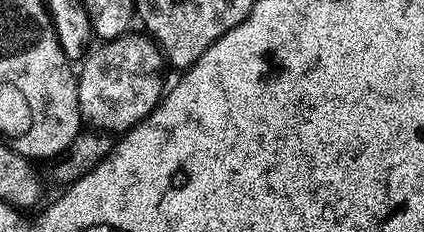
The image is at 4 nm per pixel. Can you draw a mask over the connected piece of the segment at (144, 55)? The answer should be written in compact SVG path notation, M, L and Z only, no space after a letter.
M144 32L122 34L120 38L110 38L102 41L100 45L98 50L97 47L90 49L79 66L77 91L79 92L81 116L88 125L89 122L93 125L90 127L94 131L120 136L126 130L130 130L132 126L138 126L161 101L163 91L167 86L167 81L165 82L167 63L160 46Z

